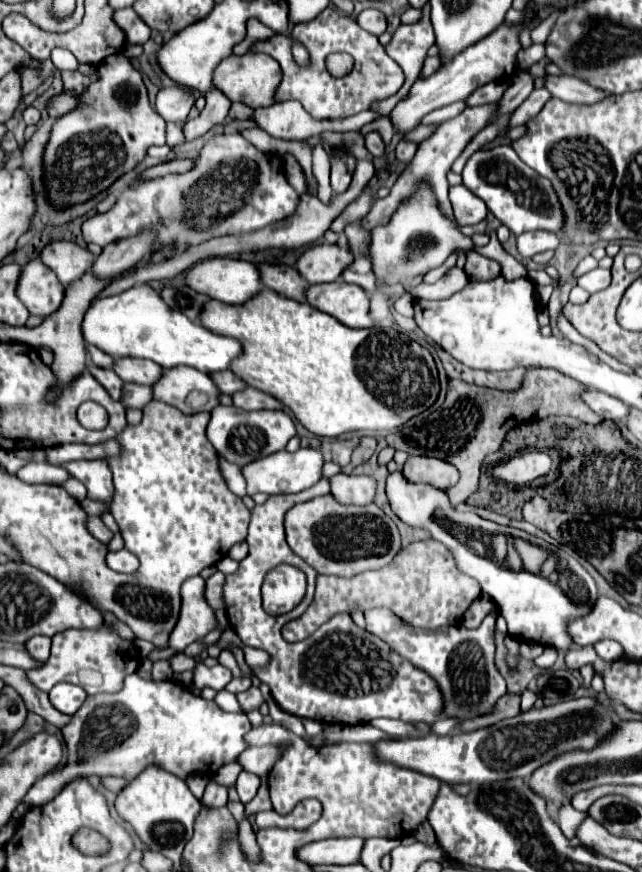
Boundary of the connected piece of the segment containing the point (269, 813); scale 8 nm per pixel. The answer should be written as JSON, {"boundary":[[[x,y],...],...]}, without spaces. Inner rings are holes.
{"boundary":[[[265,810],[265,812],[255,814],[255,824],[259,828],[269,828],[269,826],[283,828],[283,820],[285,820],[285,816],[279,816],[275,810]]]}

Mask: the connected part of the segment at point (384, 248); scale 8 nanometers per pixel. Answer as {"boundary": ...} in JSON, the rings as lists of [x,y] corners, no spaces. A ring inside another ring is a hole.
{"boundary":[[[421,188],[413,198],[401,204],[401,208],[393,214],[389,226],[373,228],[369,260],[373,262],[377,278],[381,282],[393,284],[413,280],[417,276],[423,276],[431,268],[441,266],[455,248],[471,250],[473,242],[471,238],[463,236],[459,228],[441,214],[429,188]]]}

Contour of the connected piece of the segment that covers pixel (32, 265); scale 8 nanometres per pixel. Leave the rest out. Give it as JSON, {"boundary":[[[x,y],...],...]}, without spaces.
{"boundary":[[[31,260],[23,266],[17,284],[17,296],[21,296],[21,302],[29,308],[31,314],[49,316],[61,306],[65,288],[59,284],[57,276],[53,276],[53,272],[41,264],[41,260]]]}

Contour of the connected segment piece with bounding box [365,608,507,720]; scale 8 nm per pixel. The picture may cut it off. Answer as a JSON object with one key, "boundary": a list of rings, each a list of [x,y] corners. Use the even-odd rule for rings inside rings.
{"boundary":[[[373,608],[365,612],[367,630],[377,638],[385,640],[397,654],[409,660],[415,668],[429,674],[443,696],[441,718],[455,718],[455,720],[469,720],[477,716],[485,716],[495,712],[499,698],[507,694],[505,680],[495,668],[493,654],[493,632],[495,632],[495,614],[485,616],[483,624],[475,630],[463,626],[449,626],[437,632],[427,632],[421,628],[413,628],[397,618],[387,608]]]}

